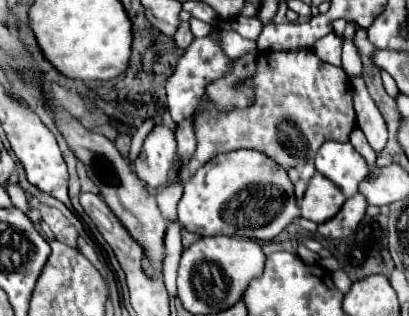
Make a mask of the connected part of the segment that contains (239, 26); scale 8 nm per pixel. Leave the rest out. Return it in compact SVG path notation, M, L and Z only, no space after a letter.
M240 14L230 24L232 24L234 32L238 32L242 38L248 38L248 40L256 40L262 32L262 22L258 18L248 18L248 16Z

